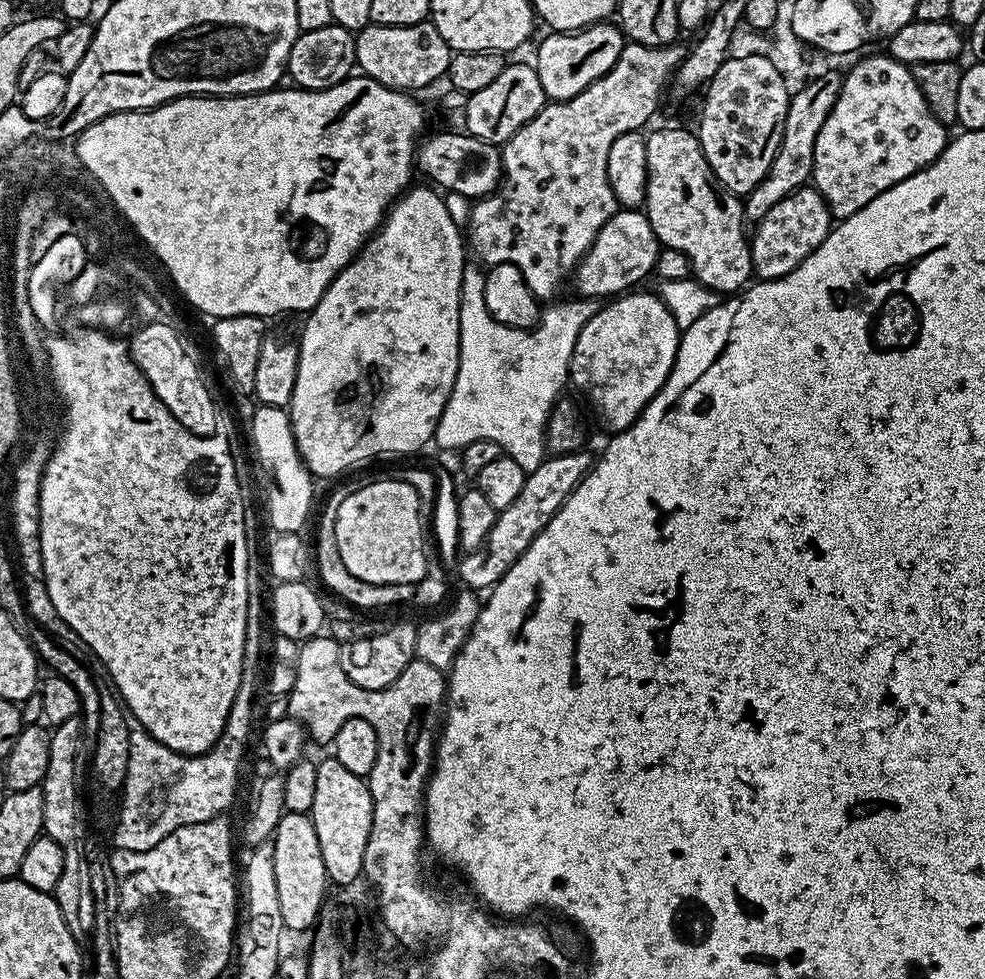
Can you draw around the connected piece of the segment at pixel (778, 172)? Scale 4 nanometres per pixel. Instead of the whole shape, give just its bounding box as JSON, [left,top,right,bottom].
[744,72,841,222]

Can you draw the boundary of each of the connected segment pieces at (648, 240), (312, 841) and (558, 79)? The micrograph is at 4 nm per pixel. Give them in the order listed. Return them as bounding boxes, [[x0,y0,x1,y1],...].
[[574,210,662,298],[270,812,330,933],[534,22,626,101]]

